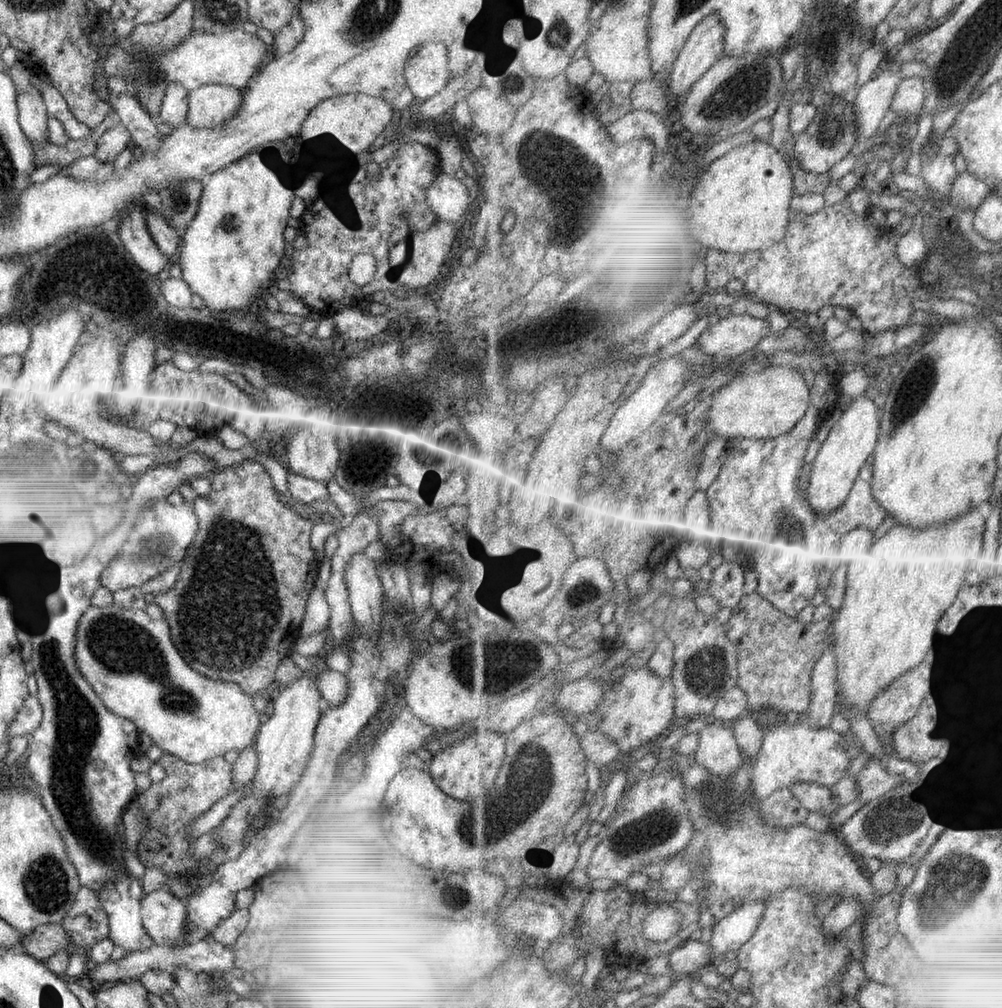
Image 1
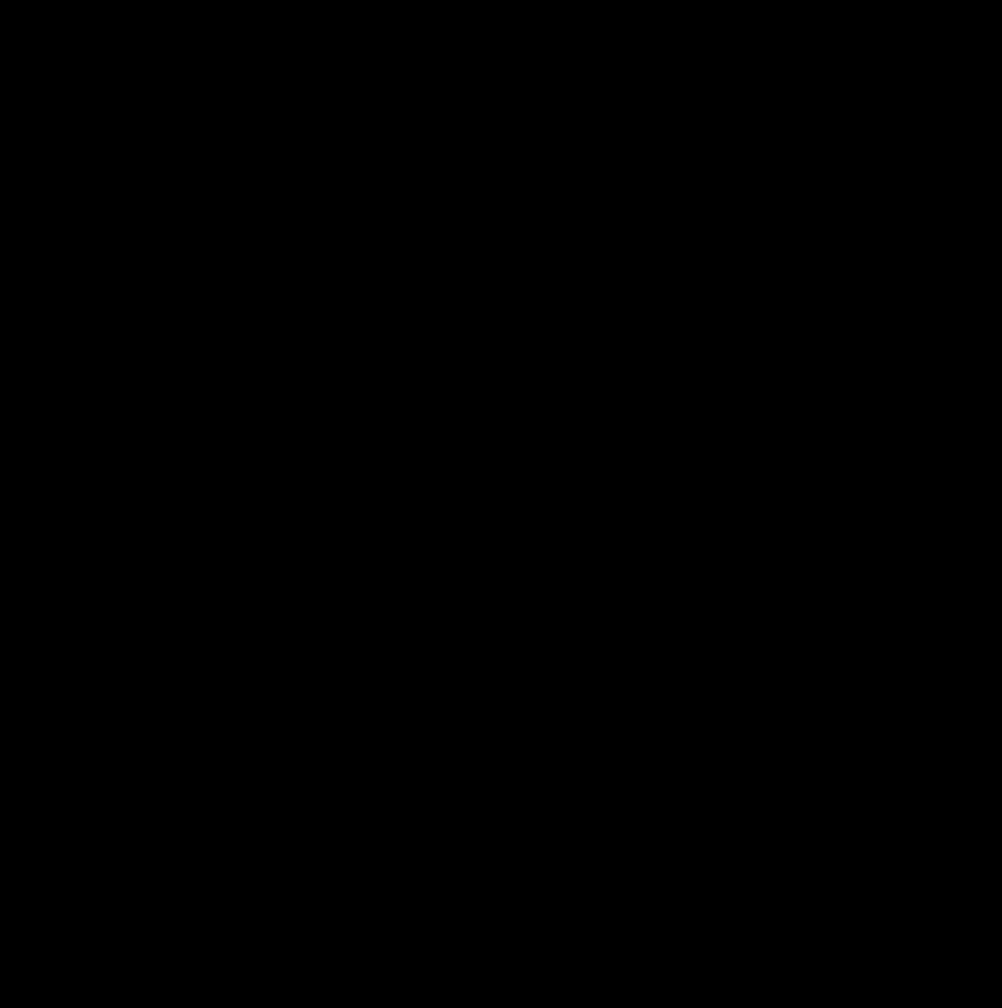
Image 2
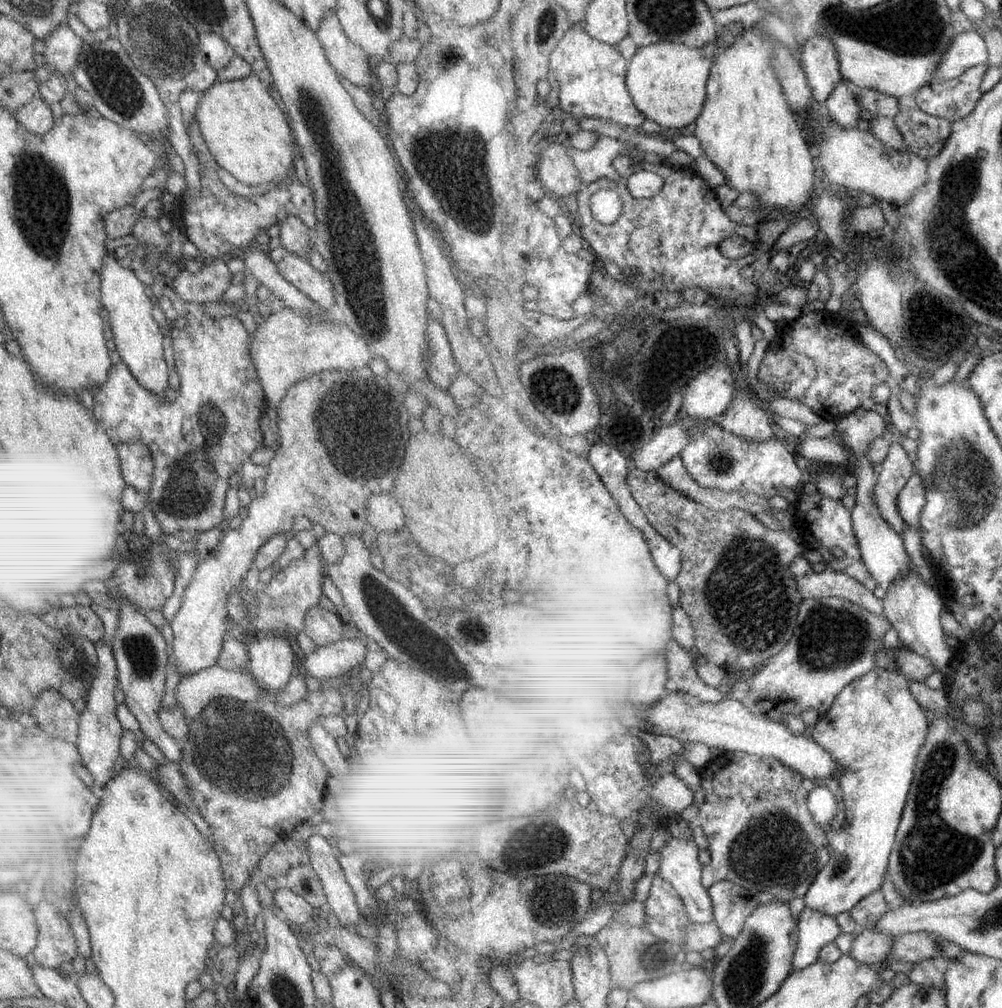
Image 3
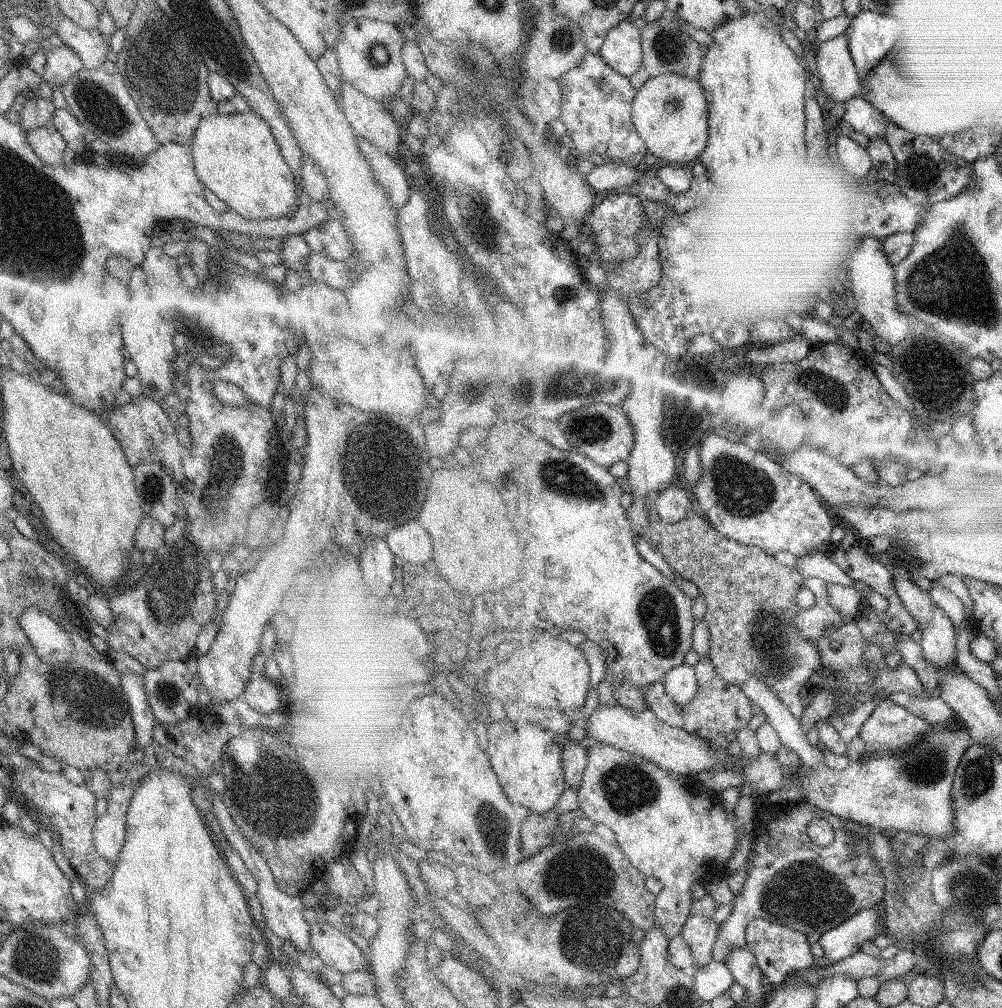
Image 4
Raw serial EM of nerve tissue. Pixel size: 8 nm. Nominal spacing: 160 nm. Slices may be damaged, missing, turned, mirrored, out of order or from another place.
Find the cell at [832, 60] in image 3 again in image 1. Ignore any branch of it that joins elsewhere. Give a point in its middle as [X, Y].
[207, 105]

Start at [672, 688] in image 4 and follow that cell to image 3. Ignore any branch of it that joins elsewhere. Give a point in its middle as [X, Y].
[649, 682]

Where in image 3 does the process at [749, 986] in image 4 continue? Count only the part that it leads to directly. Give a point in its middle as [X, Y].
[679, 863]

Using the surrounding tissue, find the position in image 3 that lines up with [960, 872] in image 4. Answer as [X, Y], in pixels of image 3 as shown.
[928, 835]

